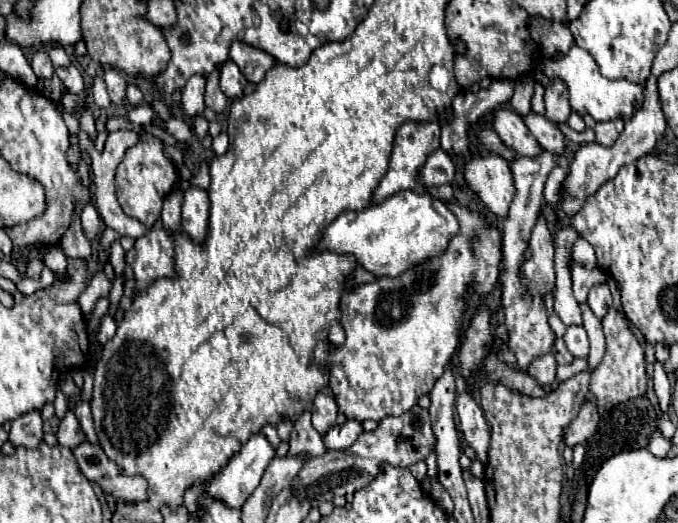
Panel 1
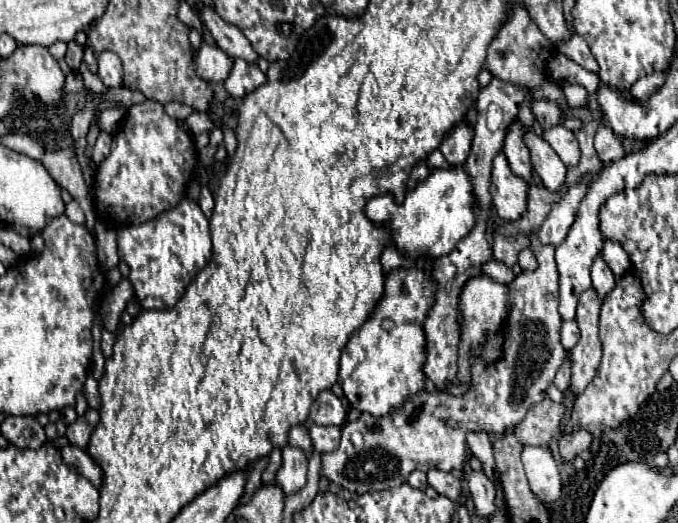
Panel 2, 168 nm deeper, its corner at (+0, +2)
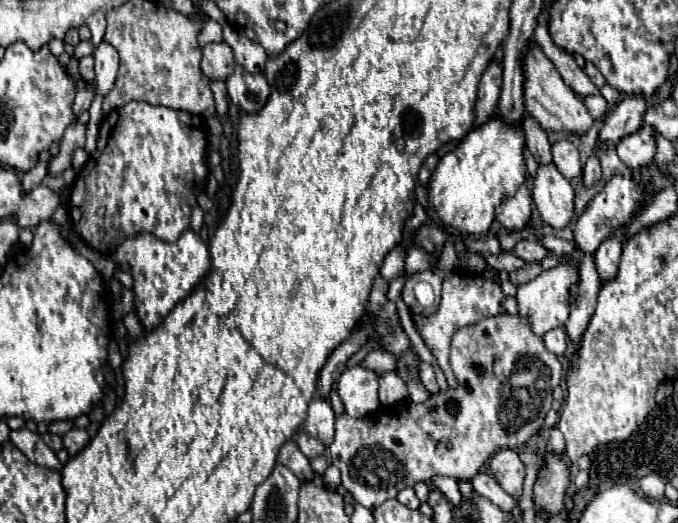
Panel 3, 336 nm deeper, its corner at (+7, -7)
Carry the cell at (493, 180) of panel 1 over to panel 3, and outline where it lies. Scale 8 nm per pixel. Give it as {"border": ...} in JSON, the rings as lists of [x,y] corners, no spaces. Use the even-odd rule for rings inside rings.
{"border":[[[522,185],[514,197],[504,199],[504,203],[500,205],[496,219],[500,221],[500,225],[508,231],[522,231],[530,219],[532,219],[532,195],[526,189],[526,185]]]}

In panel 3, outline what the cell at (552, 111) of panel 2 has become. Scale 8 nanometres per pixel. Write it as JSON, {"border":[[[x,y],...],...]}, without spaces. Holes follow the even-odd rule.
{"border":[[[526,117],[524,119],[524,133],[526,133],[526,143],[528,149],[532,153],[532,157],[544,165],[544,163],[552,163],[552,153],[550,153],[550,143],[546,139],[544,129],[538,125],[538,121],[534,117]]]}

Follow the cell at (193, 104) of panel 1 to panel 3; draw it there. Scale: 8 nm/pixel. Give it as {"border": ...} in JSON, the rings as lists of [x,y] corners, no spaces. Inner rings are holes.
{"border":[[[208,43],[202,53],[202,71],[210,79],[228,79],[236,67],[232,49],[228,43]]]}

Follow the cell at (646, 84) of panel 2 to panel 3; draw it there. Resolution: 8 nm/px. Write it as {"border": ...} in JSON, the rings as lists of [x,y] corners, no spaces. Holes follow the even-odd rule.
{"border":[[[626,95],[620,103],[614,105],[608,119],[604,119],[604,127],[600,129],[598,141],[600,149],[616,147],[624,135],[632,135],[642,127],[642,113],[644,113],[644,99],[636,95]]]}

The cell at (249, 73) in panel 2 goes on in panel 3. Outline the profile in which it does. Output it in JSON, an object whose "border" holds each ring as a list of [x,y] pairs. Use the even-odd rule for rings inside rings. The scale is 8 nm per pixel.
{"border":[[[236,65],[236,71],[226,79],[226,87],[230,101],[250,115],[260,113],[270,95],[264,73],[248,73],[242,65]]]}

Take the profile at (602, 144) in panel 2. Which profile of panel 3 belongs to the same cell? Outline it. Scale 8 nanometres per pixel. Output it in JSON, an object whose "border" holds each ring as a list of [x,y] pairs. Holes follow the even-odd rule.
{"border":[[[592,155],[592,157],[588,157],[588,161],[586,161],[586,165],[584,165],[584,171],[582,171],[582,183],[584,183],[586,187],[592,187],[596,181],[600,181],[600,177],[602,177],[600,161],[598,161],[596,155]]]}

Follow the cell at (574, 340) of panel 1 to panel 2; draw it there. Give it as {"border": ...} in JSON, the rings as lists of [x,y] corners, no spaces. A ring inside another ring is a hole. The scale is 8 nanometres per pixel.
{"border":[[[575,320],[561,324],[561,344],[565,350],[573,350],[579,342],[579,326]]]}

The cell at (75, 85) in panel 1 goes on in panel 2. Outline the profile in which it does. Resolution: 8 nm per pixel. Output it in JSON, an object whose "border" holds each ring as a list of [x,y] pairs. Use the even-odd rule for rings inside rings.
{"border":[[[73,40],[67,44],[67,56],[65,56],[65,62],[67,66],[71,66],[71,70],[79,70],[81,62],[83,62],[83,46],[75,44]]]}

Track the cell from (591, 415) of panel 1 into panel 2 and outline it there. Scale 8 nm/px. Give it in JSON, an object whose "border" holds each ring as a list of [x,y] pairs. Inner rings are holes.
{"border":[[[583,428],[579,430],[573,430],[571,434],[565,434],[559,438],[559,452],[561,452],[561,458],[571,462],[579,452],[587,450],[591,444],[591,434]]]}

